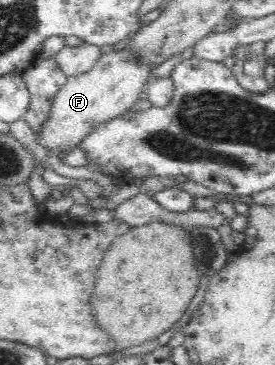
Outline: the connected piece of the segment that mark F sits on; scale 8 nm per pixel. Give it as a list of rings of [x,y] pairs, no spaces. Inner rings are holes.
[[[127,48],[102,52],[101,58],[90,71],[68,78],[57,91],[48,119],[37,137],[38,143],[56,154],[60,151],[70,153],[72,149],[78,148],[80,141],[96,131],[96,127],[124,115],[140,100],[139,95],[144,91],[152,69],[154,67],[143,65],[137,55]]]

